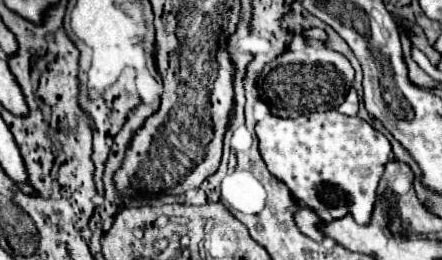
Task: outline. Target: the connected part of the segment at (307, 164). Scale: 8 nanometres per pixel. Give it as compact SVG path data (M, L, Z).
M327 110L321 114L291 118L267 118L255 126L259 136L259 150L269 168L269 172L287 184L291 194L301 200L309 210L313 210L321 220L339 220L347 214L357 224L371 222L371 208L375 208L377 186L383 176L385 164L391 160L389 140L375 130L369 122L359 116L343 116L337 110Z

